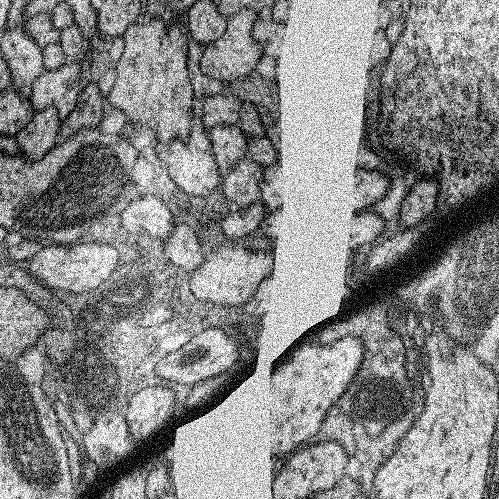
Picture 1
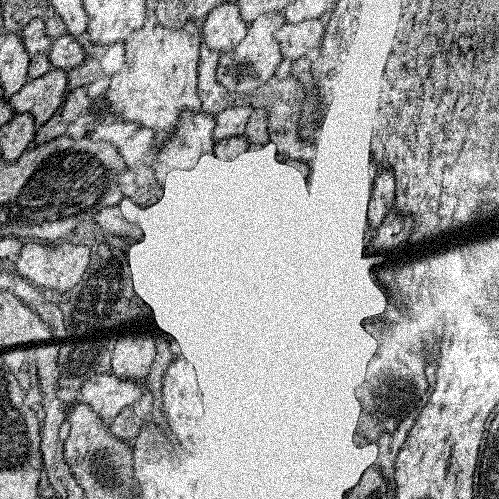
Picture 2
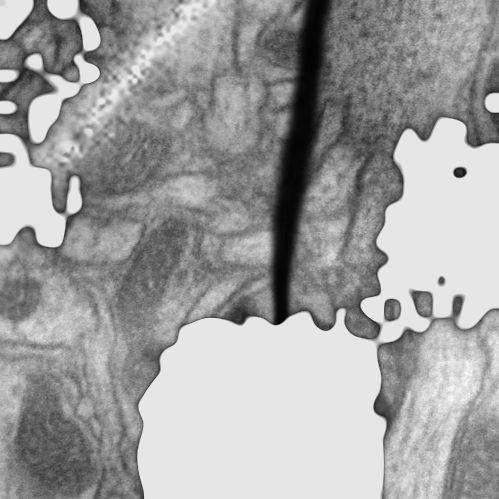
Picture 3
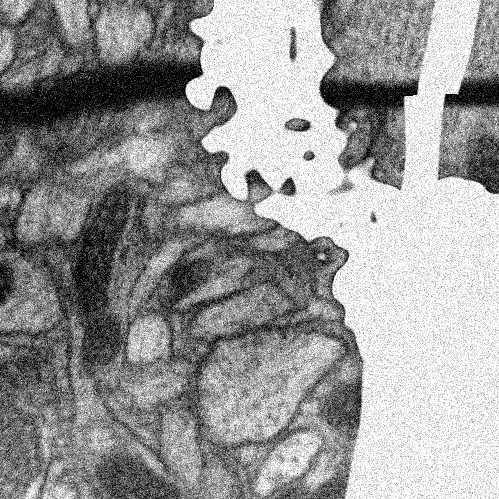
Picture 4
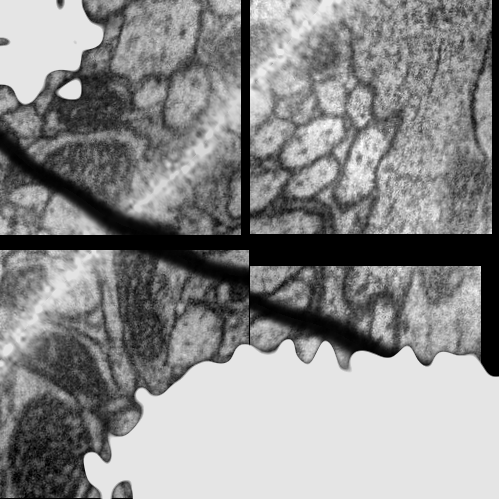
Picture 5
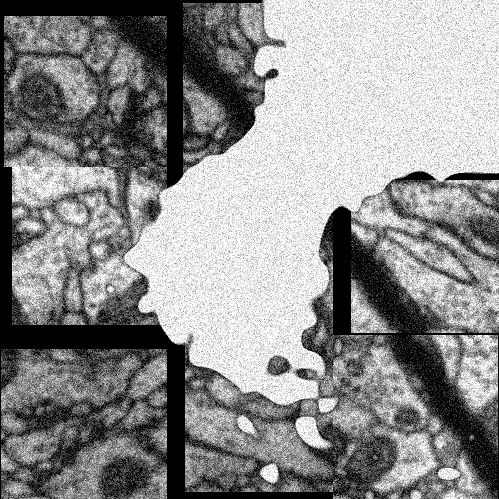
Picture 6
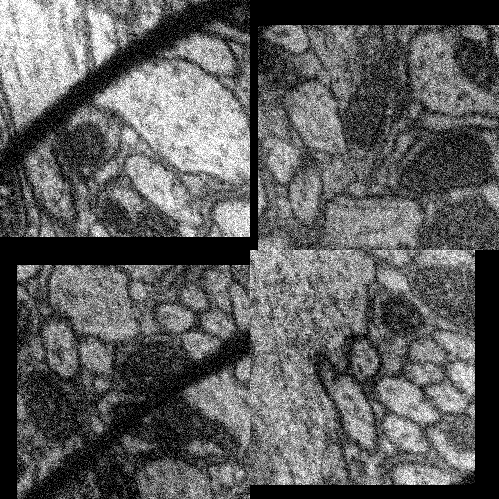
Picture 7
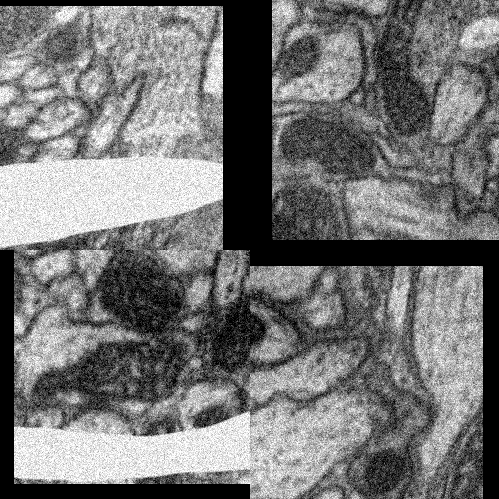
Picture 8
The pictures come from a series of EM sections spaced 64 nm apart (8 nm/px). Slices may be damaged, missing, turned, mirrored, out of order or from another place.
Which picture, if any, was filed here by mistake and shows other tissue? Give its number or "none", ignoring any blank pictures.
6

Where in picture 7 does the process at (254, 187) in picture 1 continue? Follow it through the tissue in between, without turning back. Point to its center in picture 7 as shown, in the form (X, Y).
(447, 399)

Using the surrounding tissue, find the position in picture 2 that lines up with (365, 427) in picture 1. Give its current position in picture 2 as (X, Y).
(381, 421)

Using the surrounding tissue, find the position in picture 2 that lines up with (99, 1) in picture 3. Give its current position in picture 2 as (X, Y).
(74, 10)

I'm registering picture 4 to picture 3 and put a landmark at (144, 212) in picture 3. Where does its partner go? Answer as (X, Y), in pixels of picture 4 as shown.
(90, 185)

